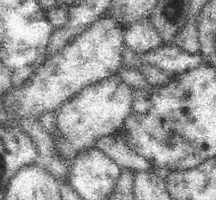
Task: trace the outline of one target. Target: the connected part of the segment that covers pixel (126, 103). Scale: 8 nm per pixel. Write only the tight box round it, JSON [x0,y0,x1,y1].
[52,74,132,168]

